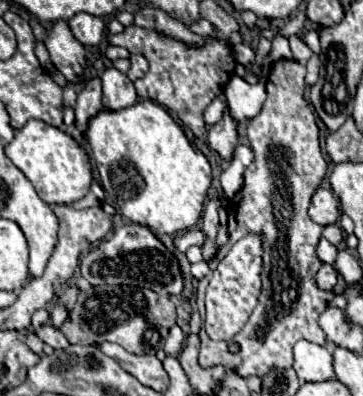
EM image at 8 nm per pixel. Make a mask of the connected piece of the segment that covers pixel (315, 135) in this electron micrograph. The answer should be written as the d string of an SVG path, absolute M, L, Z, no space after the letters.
M277 60L267 80L265 106L247 128L255 160L245 170L243 188L229 202L229 242L221 250L229 250L247 234L263 236L261 294L241 334L233 338L241 348L237 354L227 350L229 342L213 342L201 328L201 368L225 364L243 378L265 376L271 368L289 368L293 364L293 344L299 340L329 346L317 318L335 294L317 288L315 274L321 260L315 250L323 228L307 214L311 196L327 174L327 162L319 148L319 128L313 108L305 100L305 88L305 66L295 60Z

